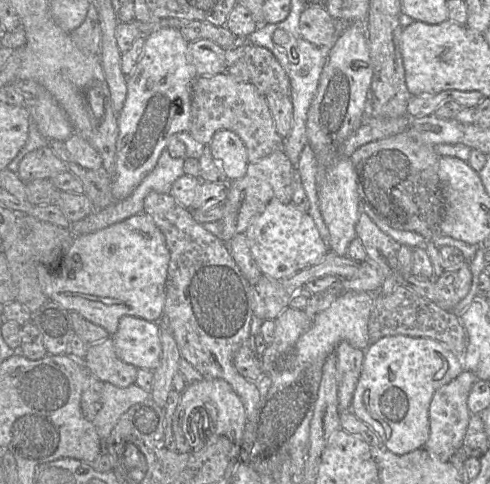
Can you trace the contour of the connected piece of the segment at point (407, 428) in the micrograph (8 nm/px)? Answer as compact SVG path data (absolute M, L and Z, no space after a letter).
M408 335L380 338L364 350L361 373L355 388L350 411L366 423L391 452L402 455L425 447L429 437L429 407L434 393L464 370L462 357L437 340Z

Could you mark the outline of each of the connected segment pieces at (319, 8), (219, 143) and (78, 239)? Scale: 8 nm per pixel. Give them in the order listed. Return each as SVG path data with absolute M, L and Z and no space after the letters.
M320 3L307 5L300 15L299 28L303 38L316 46L328 44L336 32L335 19Z
M219 130L208 146L213 158L231 182L245 175L249 164L247 149L236 133Z
M140 213L92 233L74 236L68 255L74 254L80 258L79 266L68 273L61 271L60 267L53 270L42 265L39 267L43 290L50 300L103 327L110 336L116 332L124 315L136 316L151 322L161 321L170 252L163 233L149 215Z

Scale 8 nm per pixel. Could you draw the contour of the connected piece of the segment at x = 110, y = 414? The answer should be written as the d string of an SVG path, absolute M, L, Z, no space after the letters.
M103 383L101 408L92 421L102 442L102 452L105 452L105 443L121 415L131 406L143 402L149 397L150 392L135 383L127 387Z

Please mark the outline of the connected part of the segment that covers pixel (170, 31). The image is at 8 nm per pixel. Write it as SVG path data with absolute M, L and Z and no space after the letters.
M163 28L146 37L144 50L133 72L127 76L127 97L118 114L118 138L111 193L114 201L128 197L143 178L153 170L169 139L179 132L189 132L193 87L198 75L188 52L188 43L174 28Z

